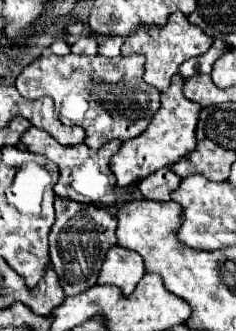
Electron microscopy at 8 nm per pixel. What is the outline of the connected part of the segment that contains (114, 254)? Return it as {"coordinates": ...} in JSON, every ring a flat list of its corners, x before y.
{"coordinates":[[112,247,102,263,98,285,116,285,122,295,130,295,144,277,144,263,136,251]]}

